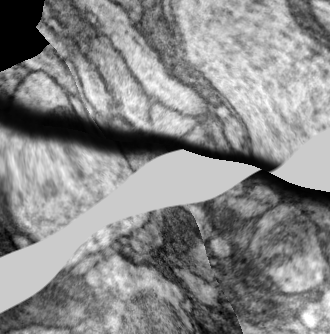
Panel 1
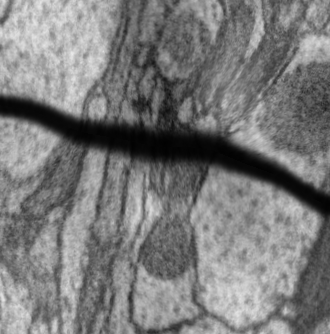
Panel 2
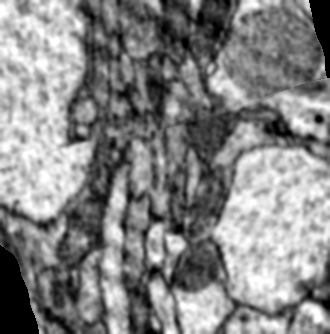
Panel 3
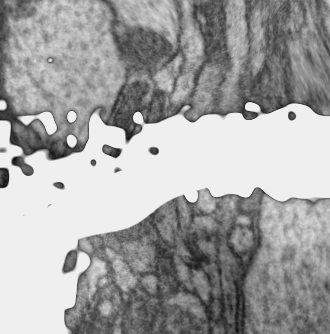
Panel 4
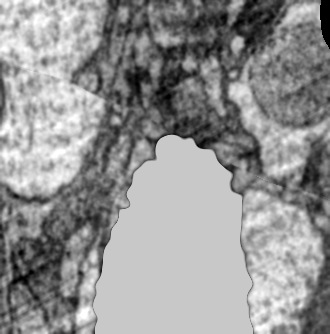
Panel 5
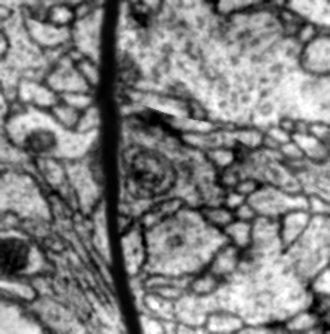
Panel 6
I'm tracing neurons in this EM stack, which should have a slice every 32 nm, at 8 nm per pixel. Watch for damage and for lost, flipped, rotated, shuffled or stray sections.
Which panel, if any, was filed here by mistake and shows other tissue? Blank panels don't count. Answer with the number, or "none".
6

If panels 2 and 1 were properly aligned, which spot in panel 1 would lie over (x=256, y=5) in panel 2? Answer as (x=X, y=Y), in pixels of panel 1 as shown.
(x=265, y=332)

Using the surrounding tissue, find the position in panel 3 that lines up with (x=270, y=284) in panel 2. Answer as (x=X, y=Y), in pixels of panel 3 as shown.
(x=301, y=267)

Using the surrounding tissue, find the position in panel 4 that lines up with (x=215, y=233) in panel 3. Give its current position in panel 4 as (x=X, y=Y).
(x=123, y=76)

